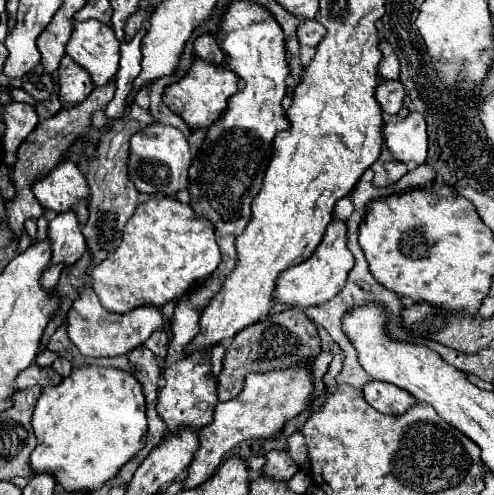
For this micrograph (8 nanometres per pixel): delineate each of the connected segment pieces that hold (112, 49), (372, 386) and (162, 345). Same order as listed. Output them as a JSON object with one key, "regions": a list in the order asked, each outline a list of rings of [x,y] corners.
{"regions":[[[[90,19],[74,25],[66,53],[80,67],[84,67],[90,73],[94,85],[100,87],[108,83],[118,71],[120,41],[108,25]]],[[[374,379],[362,387],[362,393],[366,403],[384,415],[402,415],[416,403],[416,399],[404,389]]],[[[156,331],[156,333],[152,333],[152,337],[144,343],[148,349],[152,349],[154,351],[154,355],[162,361],[164,357],[166,357],[166,345],[168,345],[168,335],[164,333],[164,331]]]]}

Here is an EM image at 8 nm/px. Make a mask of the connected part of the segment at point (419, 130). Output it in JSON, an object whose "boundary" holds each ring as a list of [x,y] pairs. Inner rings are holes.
{"boundary":[[[420,113],[402,115],[398,121],[384,125],[384,139],[396,161],[404,161],[410,167],[426,161],[428,137],[426,119]]]}

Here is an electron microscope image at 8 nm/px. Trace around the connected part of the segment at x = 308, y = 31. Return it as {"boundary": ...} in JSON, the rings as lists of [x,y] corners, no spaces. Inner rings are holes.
{"boundary":[[[304,19],[300,25],[298,25],[298,41],[302,45],[310,45],[310,47],[316,47],[320,43],[320,39],[326,35],[326,29],[316,21],[316,19]]]}

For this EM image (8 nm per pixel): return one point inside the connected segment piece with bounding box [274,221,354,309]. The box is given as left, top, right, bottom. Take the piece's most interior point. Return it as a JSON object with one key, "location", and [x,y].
{"location":[317,280]}

